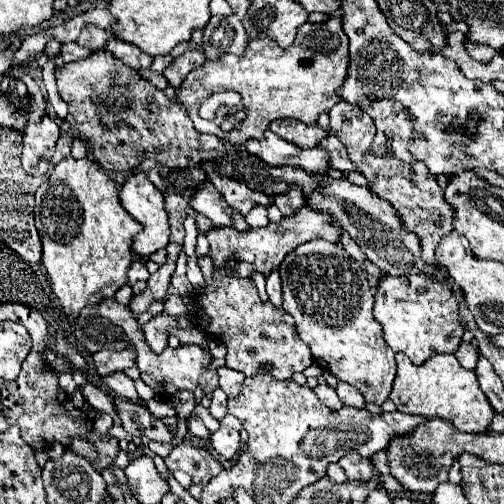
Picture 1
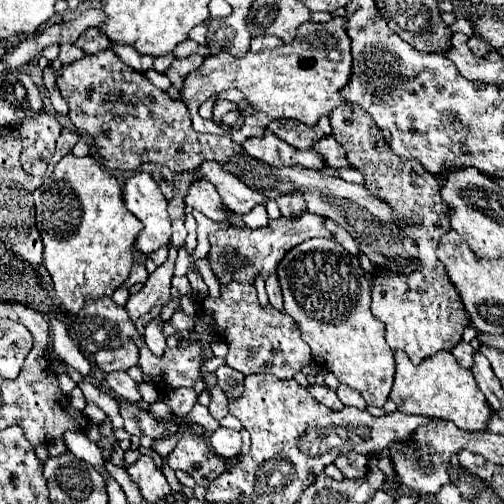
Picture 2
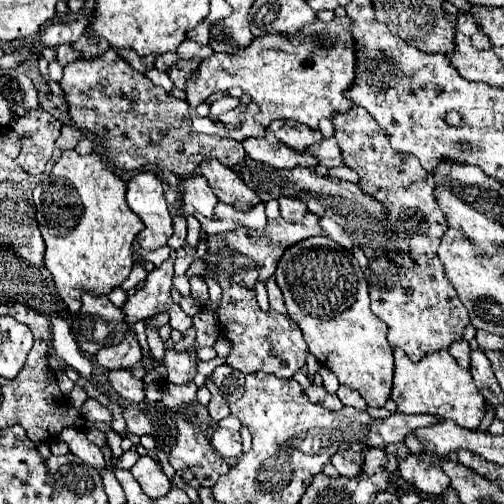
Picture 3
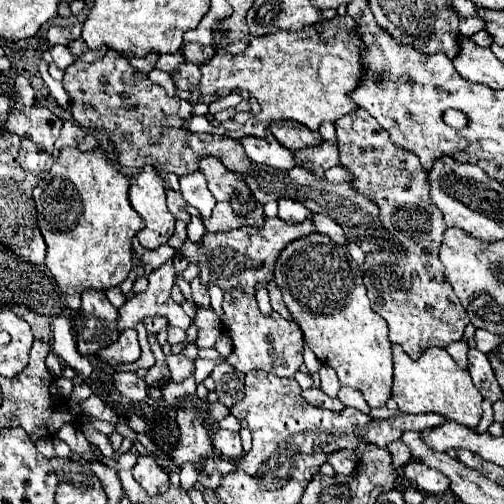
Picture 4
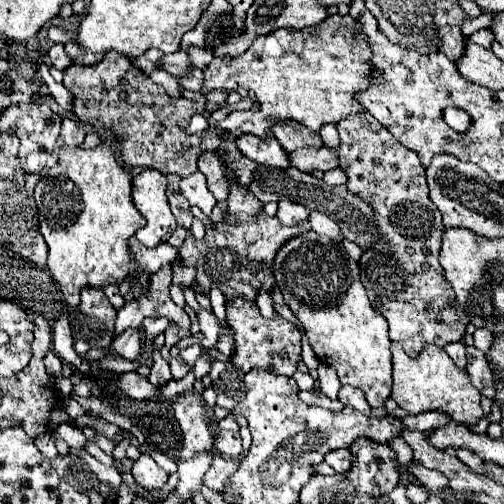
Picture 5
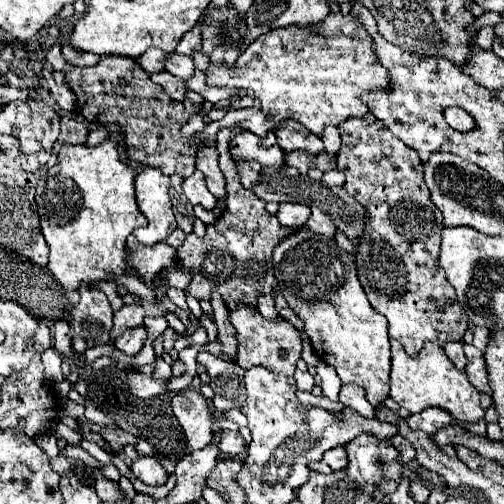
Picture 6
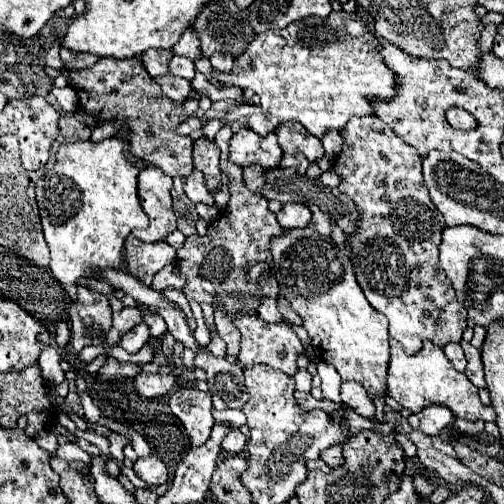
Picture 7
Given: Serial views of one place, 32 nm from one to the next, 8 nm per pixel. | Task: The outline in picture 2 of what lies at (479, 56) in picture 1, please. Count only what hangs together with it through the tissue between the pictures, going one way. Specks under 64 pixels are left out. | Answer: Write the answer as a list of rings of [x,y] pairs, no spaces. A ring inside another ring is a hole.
[[[470,38],[470,40],[468,40],[468,44],[470,44],[470,48],[472,48],[472,54],[474,54],[474,56],[480,56],[480,58],[488,56],[490,52],[494,52],[494,48],[492,48],[490,44],[478,42],[478,38]]]

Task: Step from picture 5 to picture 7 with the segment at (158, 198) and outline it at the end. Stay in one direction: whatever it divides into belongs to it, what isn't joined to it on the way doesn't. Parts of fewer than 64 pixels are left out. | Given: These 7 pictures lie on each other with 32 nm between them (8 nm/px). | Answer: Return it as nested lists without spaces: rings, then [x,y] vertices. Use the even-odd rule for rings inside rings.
[[[146,166],[138,174],[138,198],[142,210],[150,218],[146,230],[134,230],[132,234],[146,244],[160,242],[176,230],[176,216],[172,212],[172,178],[166,176],[158,166]]]

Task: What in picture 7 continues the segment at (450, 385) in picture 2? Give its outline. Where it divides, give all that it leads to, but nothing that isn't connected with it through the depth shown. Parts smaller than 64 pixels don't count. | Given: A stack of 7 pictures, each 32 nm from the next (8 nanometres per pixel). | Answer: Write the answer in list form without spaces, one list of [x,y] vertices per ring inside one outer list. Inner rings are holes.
[[[390,338],[390,368],[388,368],[388,396],[394,398],[402,408],[414,412],[420,412],[428,404],[442,404],[454,412],[456,418],[462,420],[486,420],[494,422],[496,412],[490,406],[482,406],[478,398],[478,388],[466,378],[466,374],[452,368],[452,362],[444,356],[442,348],[436,346],[430,340],[424,340],[422,350],[416,356],[408,356],[402,346]]]

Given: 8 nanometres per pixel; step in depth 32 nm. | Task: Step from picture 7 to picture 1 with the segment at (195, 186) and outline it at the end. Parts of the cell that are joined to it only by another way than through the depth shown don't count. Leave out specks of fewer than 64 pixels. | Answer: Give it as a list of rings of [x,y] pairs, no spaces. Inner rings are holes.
[[[210,182],[202,184],[200,190],[194,192],[190,206],[198,214],[206,216],[214,226],[232,226],[236,230],[250,230],[250,224],[244,220],[244,216],[238,214],[234,208],[230,208]]]

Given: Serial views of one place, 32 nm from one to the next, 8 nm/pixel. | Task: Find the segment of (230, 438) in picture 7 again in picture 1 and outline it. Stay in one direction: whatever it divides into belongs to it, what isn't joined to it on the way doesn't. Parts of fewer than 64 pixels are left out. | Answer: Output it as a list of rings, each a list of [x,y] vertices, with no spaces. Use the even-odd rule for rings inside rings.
[[[220,426],[212,436],[210,436],[210,442],[212,442],[212,448],[214,452],[220,456],[220,458],[234,458],[238,448],[240,448],[240,434],[238,430],[234,428],[228,428],[228,426]]]

